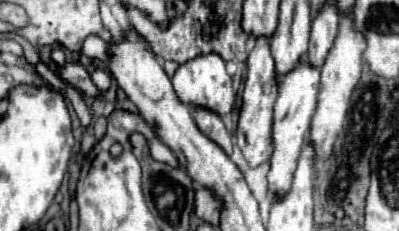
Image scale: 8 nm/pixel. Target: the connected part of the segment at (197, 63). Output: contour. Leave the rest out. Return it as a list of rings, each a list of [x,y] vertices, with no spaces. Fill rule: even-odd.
[[[217,52],[203,54],[203,56],[187,60],[185,64],[181,64],[177,68],[177,72],[173,74],[171,80],[173,80],[173,88],[175,88],[177,96],[185,104],[203,106],[203,108],[209,108],[217,114],[227,114],[233,108],[235,92],[233,92],[233,86],[231,86],[231,76],[225,70],[225,60]]]

